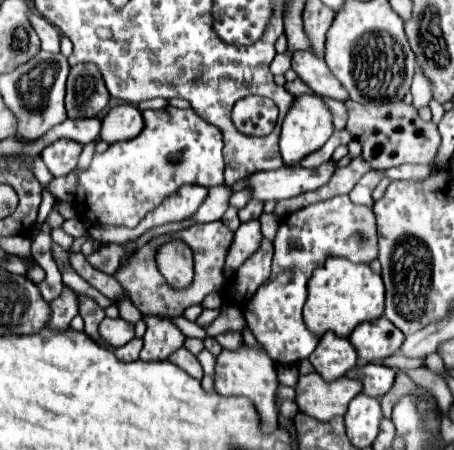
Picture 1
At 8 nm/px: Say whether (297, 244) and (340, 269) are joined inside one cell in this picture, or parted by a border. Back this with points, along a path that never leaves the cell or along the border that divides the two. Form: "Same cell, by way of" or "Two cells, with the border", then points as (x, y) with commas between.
Two cells, with the border (303, 311), (308, 296), (309, 280), (313, 272), (317, 268), (324, 266), (328, 259), (342, 258), (357, 264), (369, 265)

